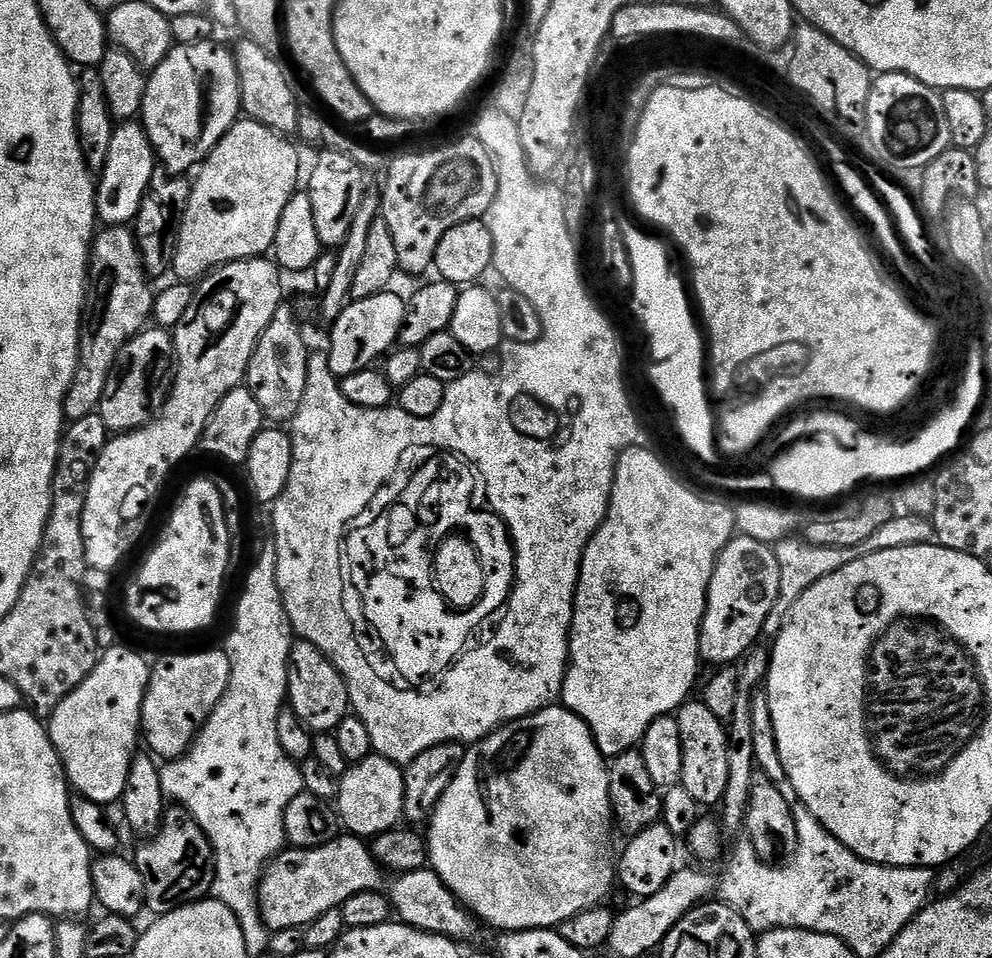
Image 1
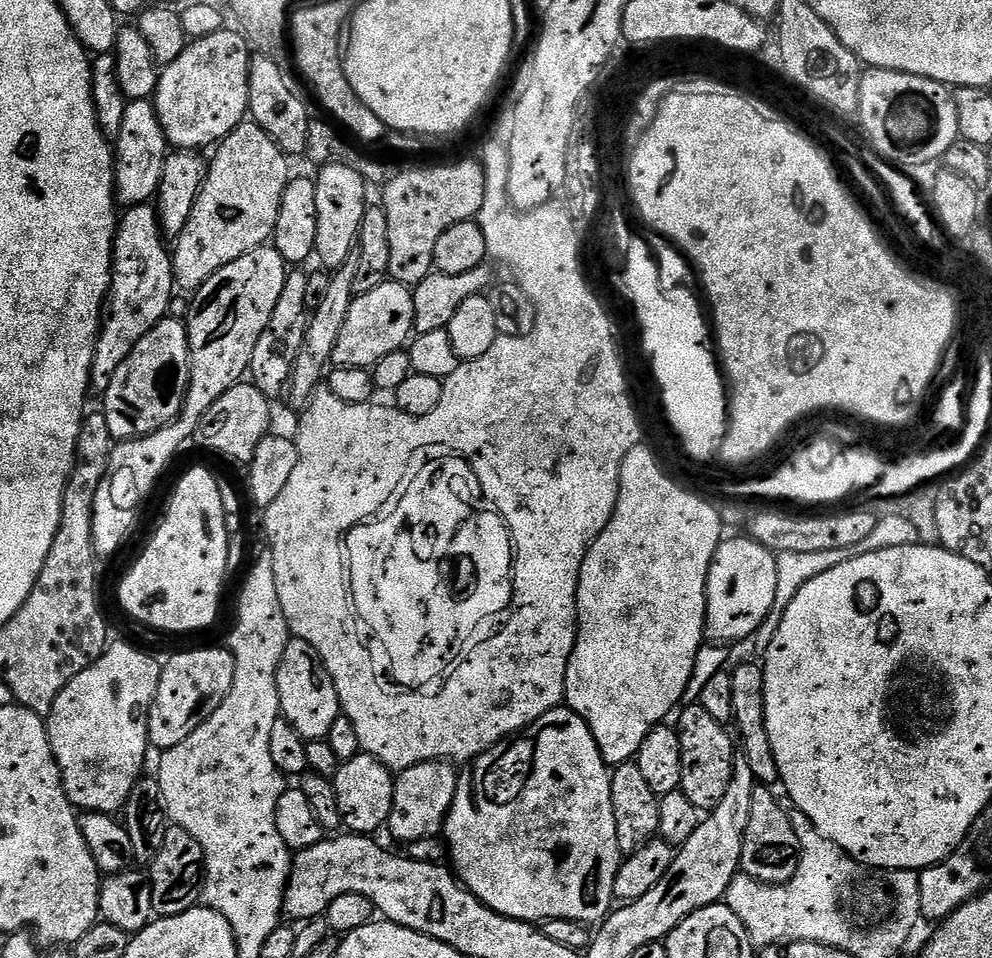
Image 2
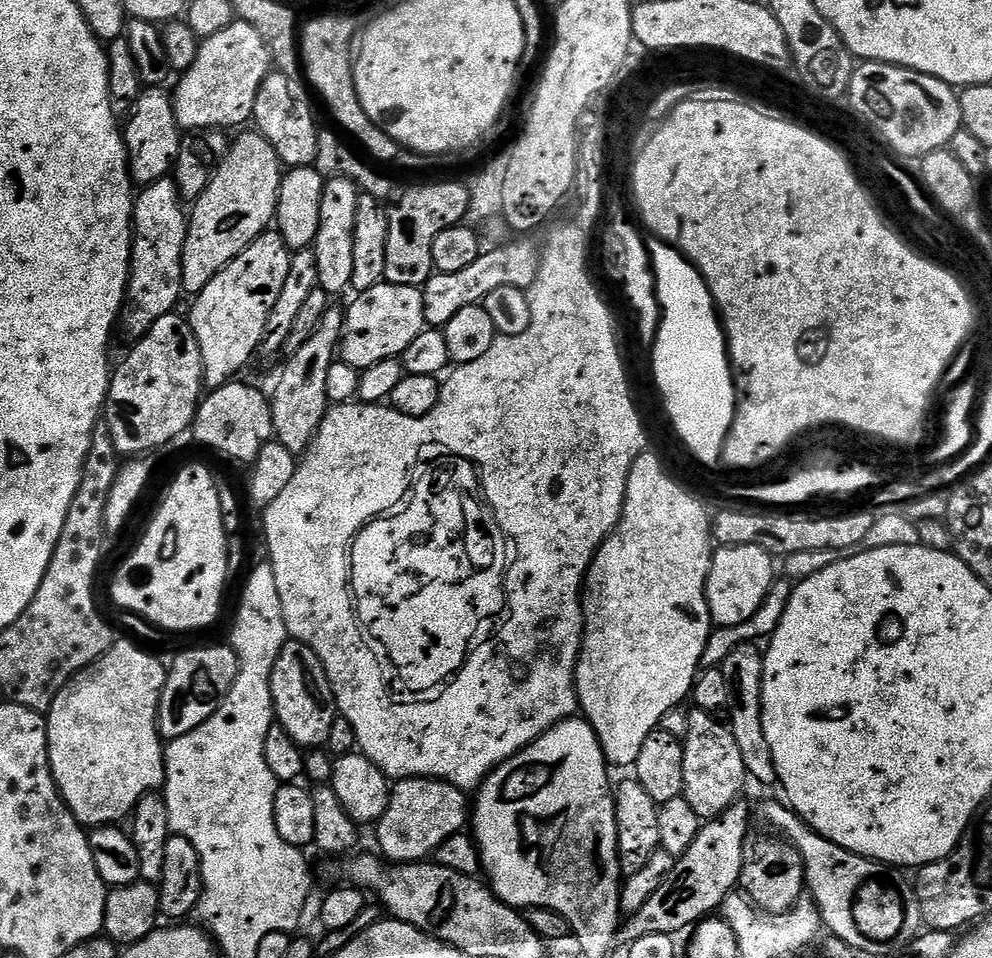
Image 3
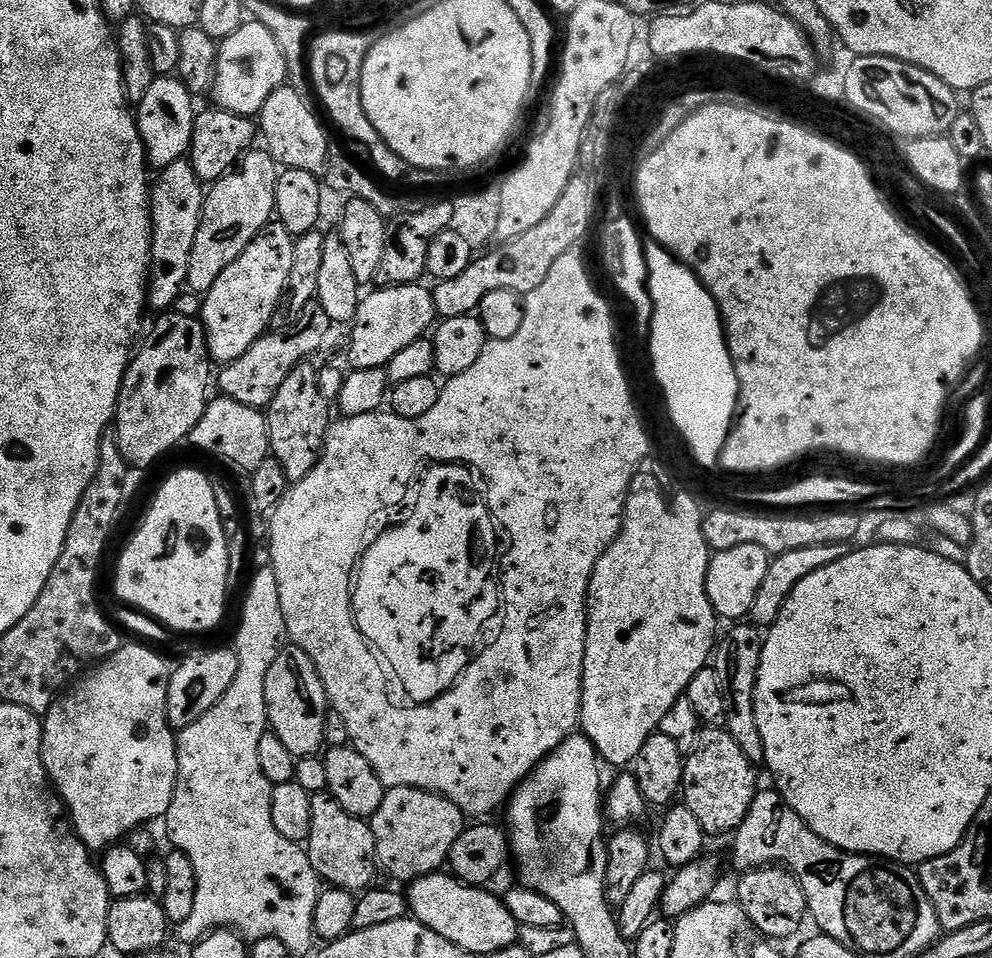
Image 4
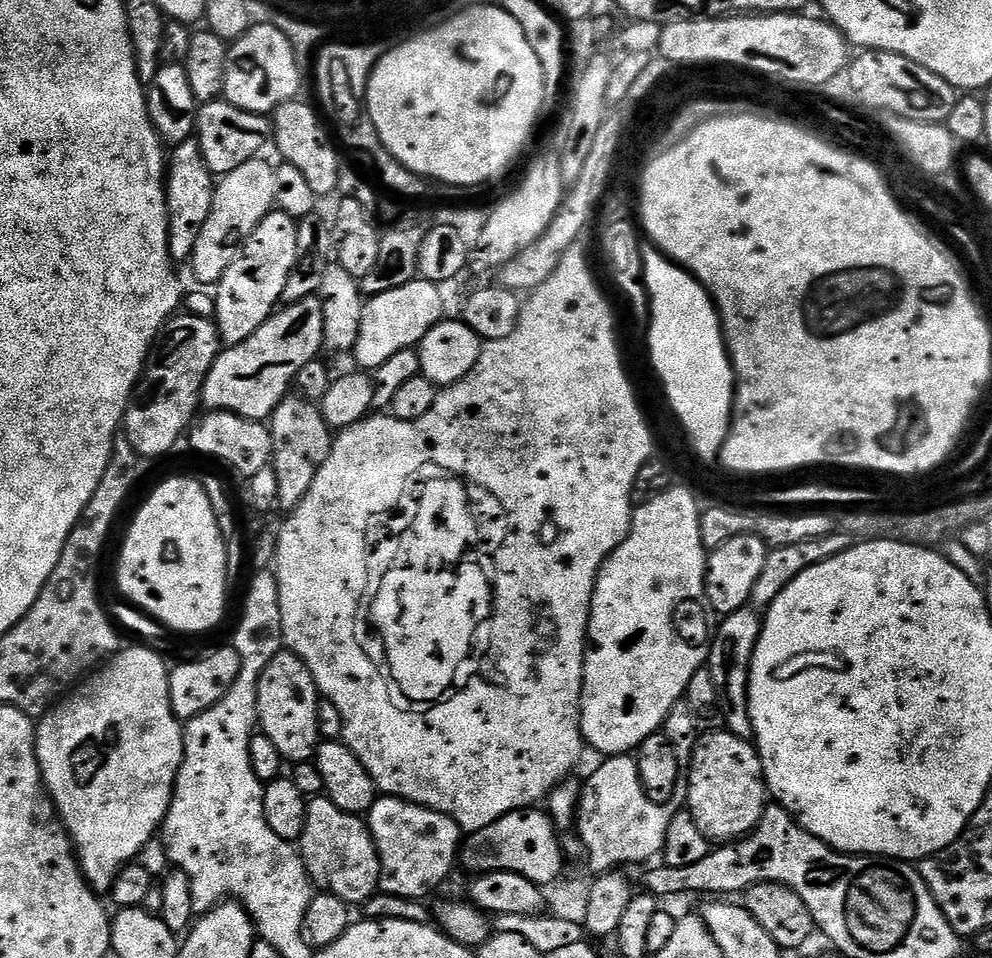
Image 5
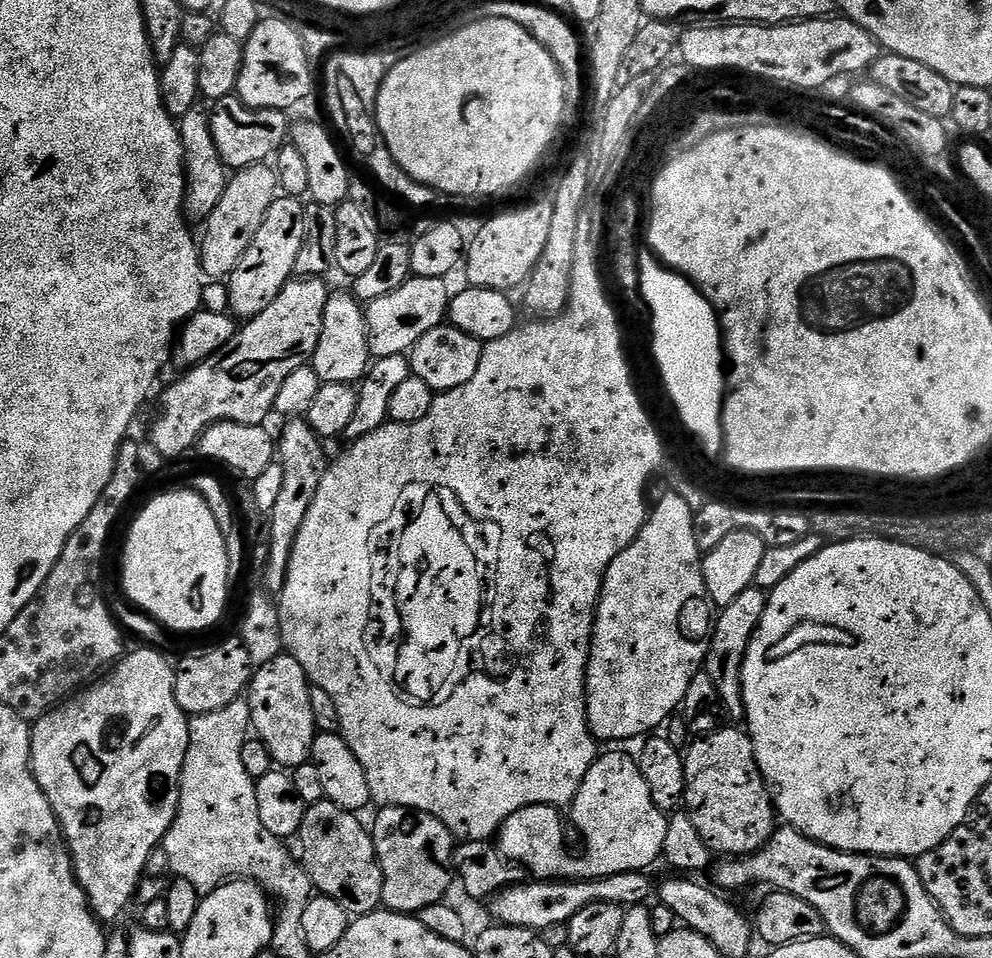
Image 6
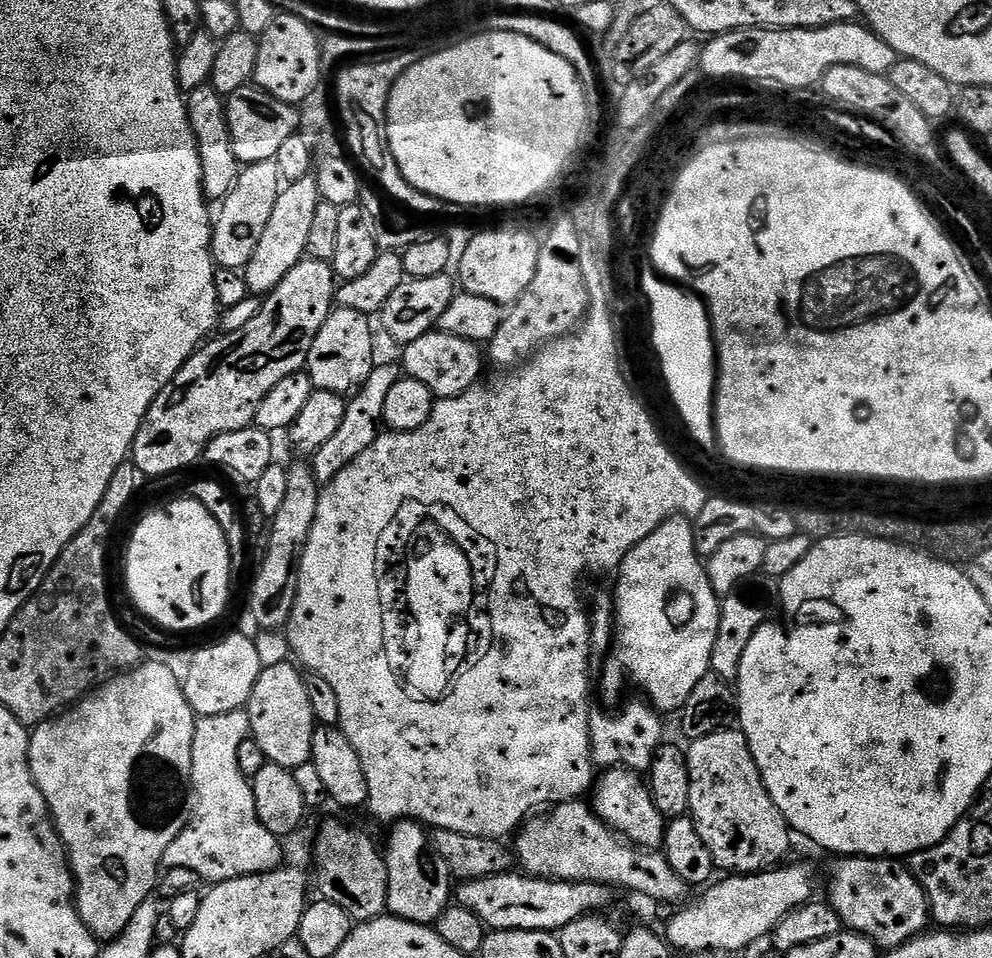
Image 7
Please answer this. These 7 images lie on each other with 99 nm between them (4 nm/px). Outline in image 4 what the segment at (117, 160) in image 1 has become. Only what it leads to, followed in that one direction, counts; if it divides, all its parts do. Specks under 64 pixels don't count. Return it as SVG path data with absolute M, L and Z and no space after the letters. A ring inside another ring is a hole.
M179 75L157 76L150 86L150 90L142 98L142 102L135 105L134 115L138 134L144 143L144 153L148 156L149 165L159 170L170 166L170 162L185 159L192 151L192 135L194 122L198 115L194 98L190 90L180 81Z

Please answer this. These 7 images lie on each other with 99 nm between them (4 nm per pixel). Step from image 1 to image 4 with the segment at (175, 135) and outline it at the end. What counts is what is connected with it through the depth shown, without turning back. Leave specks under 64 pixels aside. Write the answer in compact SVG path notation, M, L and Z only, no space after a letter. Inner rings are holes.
M249 19L230 38L219 41L218 63L216 63L216 80L210 93L215 107L225 108L239 116L255 117L262 110L266 98L274 90L285 87L288 80L288 63L278 46L278 38L266 30L256 20Z

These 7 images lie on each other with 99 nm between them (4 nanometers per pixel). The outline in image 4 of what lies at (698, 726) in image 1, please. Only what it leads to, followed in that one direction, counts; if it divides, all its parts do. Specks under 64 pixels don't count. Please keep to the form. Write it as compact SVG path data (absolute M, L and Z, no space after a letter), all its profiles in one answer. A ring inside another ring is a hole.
M708 726L703 730L705 732L696 740L696 749L689 751L684 761L682 804L698 818L698 826L702 826L709 837L727 837L742 826L754 802L758 791L757 769L723 727Z

